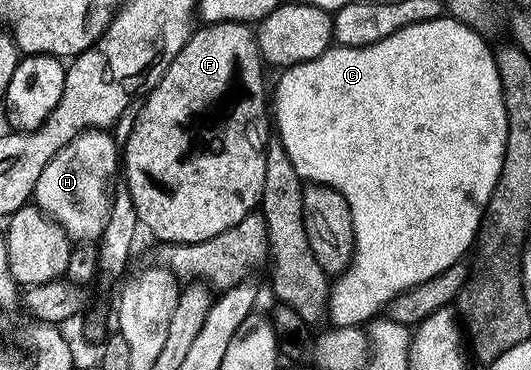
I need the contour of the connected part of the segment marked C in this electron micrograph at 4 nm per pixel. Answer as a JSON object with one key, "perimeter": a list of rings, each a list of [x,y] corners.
{"perimeter":[[[426,18],[418,24],[409,24],[403,30],[391,34],[374,44],[362,48],[330,47],[319,58],[292,65],[280,73],[277,89],[271,92],[271,116],[281,145],[295,166],[295,174],[310,184],[333,187],[347,200],[354,222],[354,250],[348,268],[331,284],[331,324],[335,328],[356,328],[370,323],[378,314],[384,313],[389,303],[401,292],[427,278],[435,278],[443,270],[462,259],[465,251],[474,247],[486,217],[485,207],[493,197],[497,179],[503,166],[503,154],[507,146],[507,109],[500,86],[499,70],[496,69],[494,49],[485,45],[486,37],[458,19]]]}

